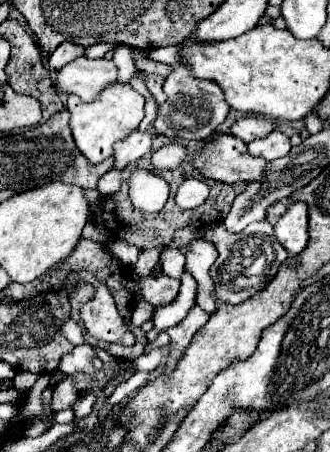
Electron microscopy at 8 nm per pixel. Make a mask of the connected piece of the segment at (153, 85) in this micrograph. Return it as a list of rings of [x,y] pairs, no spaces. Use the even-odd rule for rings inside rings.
[[[145,75],[145,83],[147,83],[147,89],[153,93],[157,103],[163,103],[167,99],[167,95],[163,93],[163,77],[159,77],[159,75]]]

